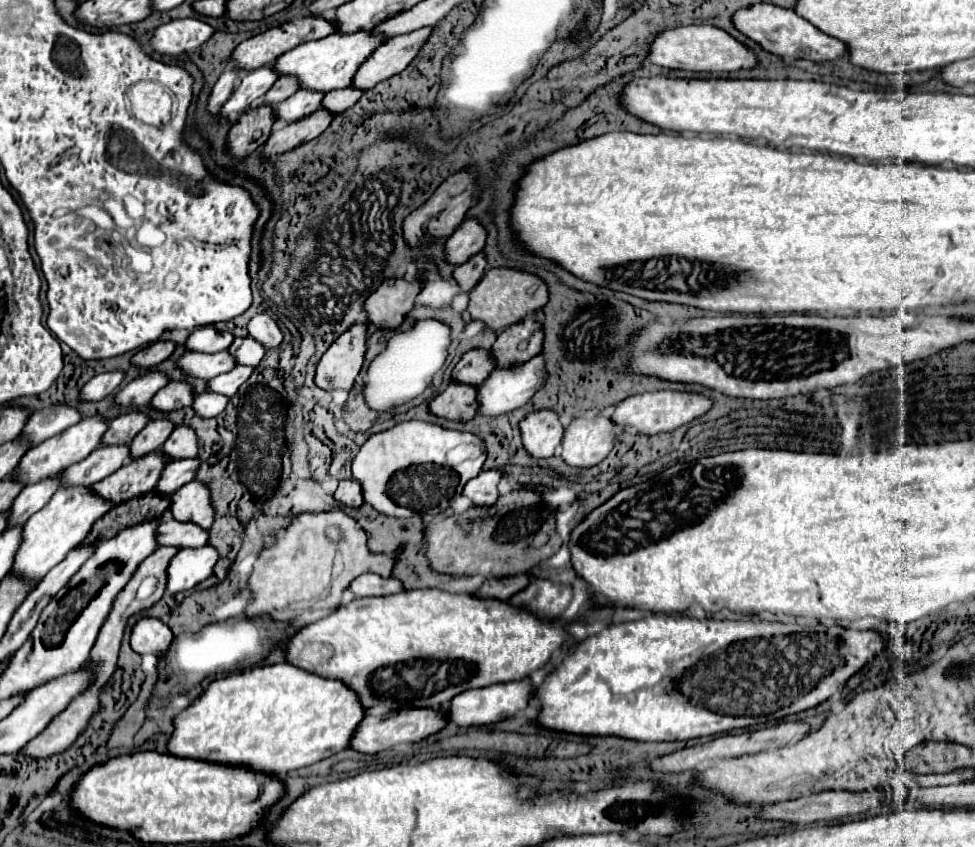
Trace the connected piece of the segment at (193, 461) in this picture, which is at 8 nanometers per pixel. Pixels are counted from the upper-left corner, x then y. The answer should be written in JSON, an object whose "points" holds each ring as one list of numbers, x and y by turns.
{"points":[[188,458,188,460,172,460,166,468,164,474,156,486,156,490,164,490,166,494,174,494,180,486,192,482,198,474,200,460,198,458]]}

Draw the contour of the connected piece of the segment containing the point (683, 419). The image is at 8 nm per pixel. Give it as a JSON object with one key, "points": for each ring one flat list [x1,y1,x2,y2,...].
{"points":[[660,390,660,392,646,392,638,396,630,396,620,402,612,414,612,420,620,426,634,428,640,434,658,434,670,432,678,426,692,422,694,418,706,414,712,408,712,400,700,392,680,392,680,390]]}

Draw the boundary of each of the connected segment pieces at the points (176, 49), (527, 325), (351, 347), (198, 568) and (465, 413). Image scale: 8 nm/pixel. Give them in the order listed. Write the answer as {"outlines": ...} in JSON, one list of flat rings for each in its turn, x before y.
{"outlines":[[[180,18,156,28,152,48,160,54,192,54,214,36,216,28,198,18]],[[526,318,518,324,508,326,494,346,490,348,498,366,512,366,518,362,526,362,528,358,542,352,544,330,542,324,534,318]],[[358,322,348,328,336,342,326,350,316,368,316,384,324,390,352,388,366,354,368,322]],[[210,544,204,548,180,550,168,566,168,592,176,594,192,590,196,584,208,580,214,574,218,558,218,550]],[[450,382,448,388,430,402,430,410,448,420,470,420,478,412,476,392,476,386]]]}

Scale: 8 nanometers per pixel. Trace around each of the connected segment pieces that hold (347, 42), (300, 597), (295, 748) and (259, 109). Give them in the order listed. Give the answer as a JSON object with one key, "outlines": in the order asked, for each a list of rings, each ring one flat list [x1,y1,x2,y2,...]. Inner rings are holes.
{"outlines":[[[358,30,354,34,330,34,326,38,304,42,302,46,288,50,276,60,274,66,276,70,280,70,280,76,294,74,296,78,300,78,302,88,330,92,350,86,360,64,364,64,386,40,388,38,384,34,376,34,374,30]],[[342,510,320,512,320,514,300,514,293,519,284,534,278,536,276,544,258,556,254,570,248,578,248,588,254,592,254,600,246,608,246,614,248,616,270,614,278,622,284,620,302,628,330,615,338,606,347,604,343,601,343,593,354,578,358,578,364,572,374,572,388,578,392,574,394,564,396,564,396,558,392,554,374,554,368,550,364,530,360,530,358,522,348,514,344,514],[328,526,338,526,342,530,342,540,332,542,326,536]],[[282,662,214,680,192,706,174,718,176,730,168,742,168,750,180,758,218,764,244,764,254,770,286,774,294,768,310,766,322,758,350,748,350,740,354,738,364,716,366,708,362,706,360,696,342,680,320,678,318,674]],[[250,106,230,128,228,146,238,158,248,156,256,148,264,146,270,138,272,126,276,122,276,112,270,106]]]}

